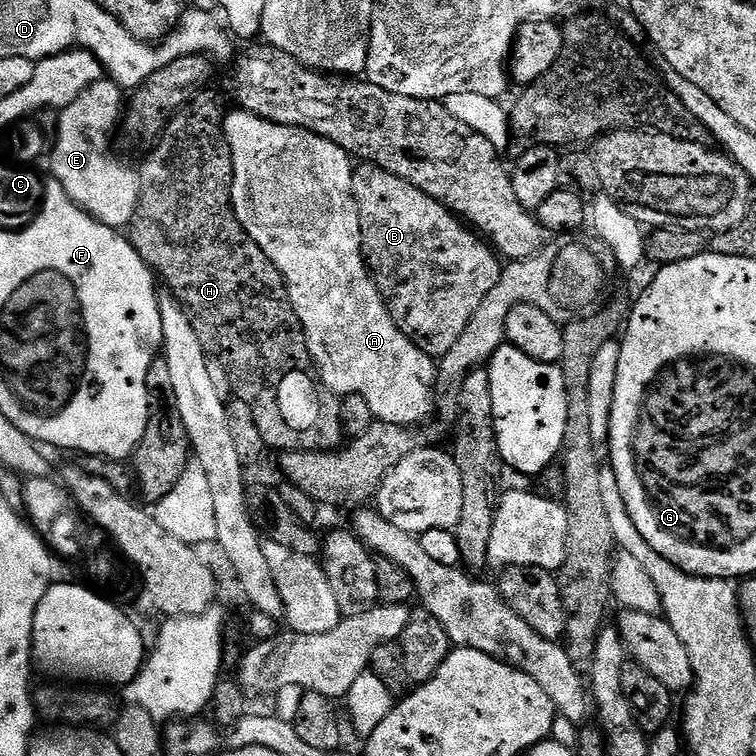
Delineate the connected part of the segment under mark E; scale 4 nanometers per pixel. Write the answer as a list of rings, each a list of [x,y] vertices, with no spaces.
[[[102,78],[90,86],[86,86],[72,102],[59,109],[59,120],[55,135],[60,140],[55,153],[55,178],[62,184],[62,190],[83,212],[89,212],[100,224],[117,230],[127,229],[134,218],[136,203],[140,197],[138,172],[135,167],[123,164],[112,153],[112,131],[121,123],[126,109],[125,89],[119,88],[113,80]]]

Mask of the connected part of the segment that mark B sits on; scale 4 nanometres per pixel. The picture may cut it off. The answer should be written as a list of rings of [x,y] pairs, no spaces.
[[[361,163],[353,171],[352,203],[360,220],[360,247],[364,249],[368,275],[384,299],[388,315],[400,327],[401,334],[413,340],[417,348],[430,357],[443,358],[450,346],[462,338],[462,330],[466,330],[466,322],[474,318],[474,310],[478,310],[482,298],[486,298],[499,282],[502,264],[497,253],[477,239],[443,204],[373,164]]]

